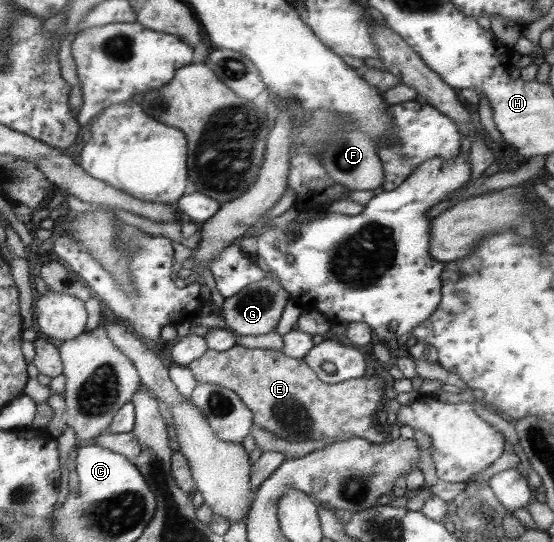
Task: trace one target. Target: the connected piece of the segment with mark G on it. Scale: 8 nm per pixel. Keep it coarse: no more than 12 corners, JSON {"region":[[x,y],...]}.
{"region":[[270,270],[224,300],[233,333],[275,331],[290,293]]}

